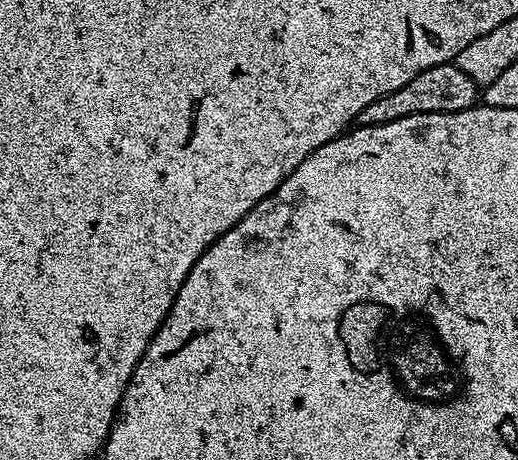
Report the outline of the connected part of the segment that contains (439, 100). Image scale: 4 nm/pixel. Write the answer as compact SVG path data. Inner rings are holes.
M448 63L429 67L429 71L421 71L409 83L405 83L405 87L369 103L369 107L361 111L358 124L380 125L422 113L456 113L462 109L472 108L480 93L480 86L469 75L465 75L465 71L461 71L458 64Z

